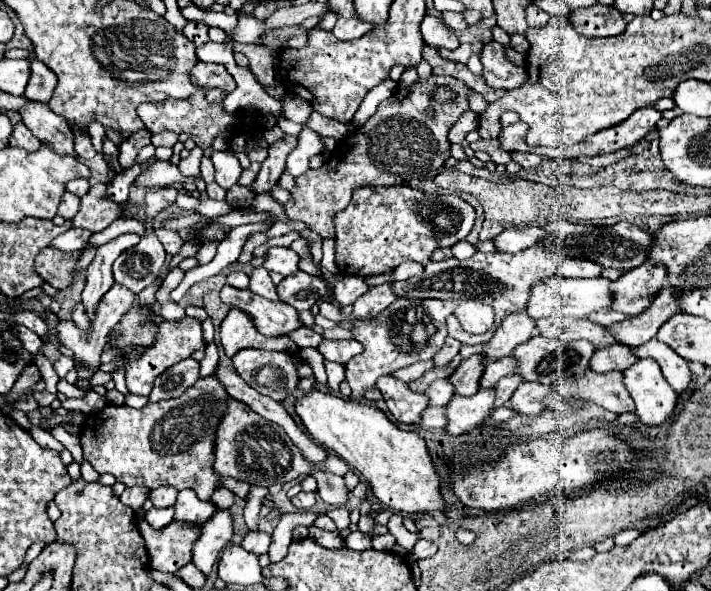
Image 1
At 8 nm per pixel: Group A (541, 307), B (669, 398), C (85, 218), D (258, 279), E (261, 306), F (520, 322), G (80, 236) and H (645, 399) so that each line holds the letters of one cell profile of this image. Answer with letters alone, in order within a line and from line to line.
A
B H
C
D
E
F
G

